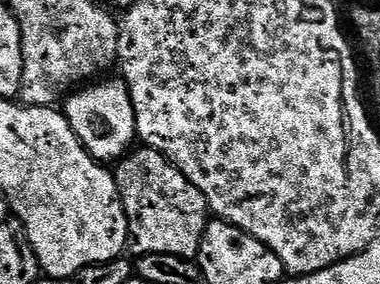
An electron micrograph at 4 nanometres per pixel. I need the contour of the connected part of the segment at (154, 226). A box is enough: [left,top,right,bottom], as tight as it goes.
[113,145,208,259]

